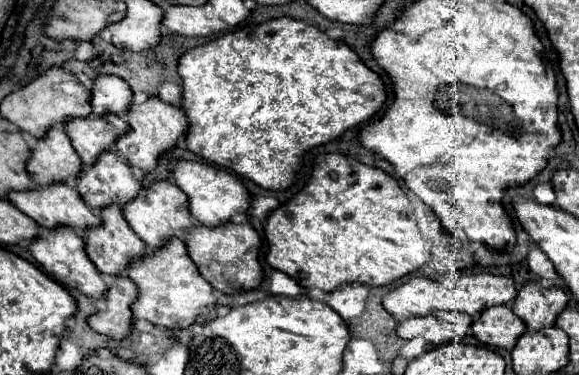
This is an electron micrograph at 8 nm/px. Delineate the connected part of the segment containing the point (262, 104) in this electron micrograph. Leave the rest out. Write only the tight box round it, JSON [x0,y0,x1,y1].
[178,17,386,189]

